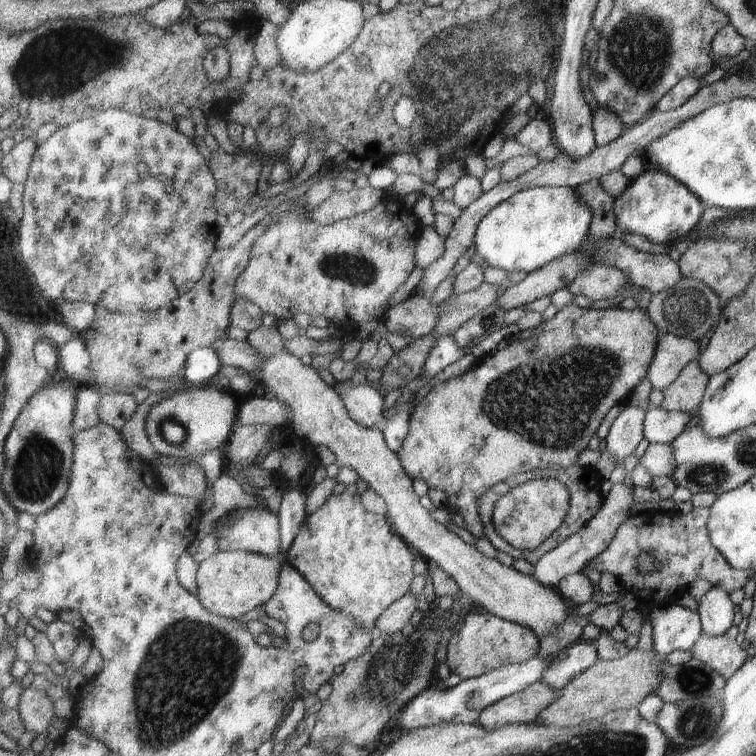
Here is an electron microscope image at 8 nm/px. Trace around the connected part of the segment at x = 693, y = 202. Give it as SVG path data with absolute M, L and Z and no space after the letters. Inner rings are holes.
M650 166L615 202L616 222L621 233L627 230L644 236L650 242L667 245L676 237L693 232L704 208L703 202L681 182Z

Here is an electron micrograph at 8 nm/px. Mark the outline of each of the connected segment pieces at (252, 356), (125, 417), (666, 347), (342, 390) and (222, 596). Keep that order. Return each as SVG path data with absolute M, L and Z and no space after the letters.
M224 337L211 346L220 356L223 366L238 367L244 373L258 372L264 363L247 340Z
M104 392L100 405L100 420L122 432L138 410L131 392Z
M659 333L656 353L649 368L648 380L652 388L663 391L670 386L679 372L698 356L698 344L687 338Z
M341 381L335 388L336 392L344 400L344 406L348 414L363 427L382 427L383 412L385 412L385 400L379 390L375 390L369 384L349 384Z
M221 551L200 565L196 580L197 597L213 614L240 619L253 608L259 608L261 604L270 605L280 590L285 558L285 554L265 557L248 551Z

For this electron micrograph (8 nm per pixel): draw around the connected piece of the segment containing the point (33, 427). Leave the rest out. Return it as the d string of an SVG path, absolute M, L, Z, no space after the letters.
M67 377L50 384L51 386L35 392L29 400L8 435L5 446L3 489L19 513L28 513L33 518L55 509L67 496L76 450L73 420L76 414L78 383Z

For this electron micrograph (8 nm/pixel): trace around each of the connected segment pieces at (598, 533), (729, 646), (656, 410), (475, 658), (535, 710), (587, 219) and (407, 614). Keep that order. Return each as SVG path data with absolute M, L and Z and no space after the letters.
M616 483L608 485L606 489L606 500L602 506L602 510L591 518L581 530L573 534L567 541L564 541L556 550L545 554L540 562L534 566L534 574L532 575L543 586L557 589L561 580L567 576L581 573L588 563L591 563L597 556L606 552L617 537L620 527L630 518L629 511L635 501L634 486L627 486L624 483Z
M702 633L690 650L693 657L707 664L727 681L748 658L735 640L727 635L709 636Z
M652 407L646 412L644 423L645 439L651 443L671 443L689 420L688 414L678 411L667 411L662 407Z
M468 612L448 642L446 664L451 673L463 676L464 680L477 678L495 668L524 663L537 657L537 652L541 648L540 640L541 638L528 626L521 626L489 612Z
M535 682L529 688L517 692L487 706L477 720L485 730L499 730L509 725L530 725L540 718L548 706L557 702L559 690L545 682Z
M532 187L516 193L500 203L478 225L475 238L476 251L491 267L506 272L523 270L533 273L568 253L575 253L589 238L594 215L592 209L580 198L577 187Z
M407 593L403 598L394 602L379 618L377 618L374 634L395 634L401 632L409 618L413 618L413 614L419 608L419 598L415 594Z

